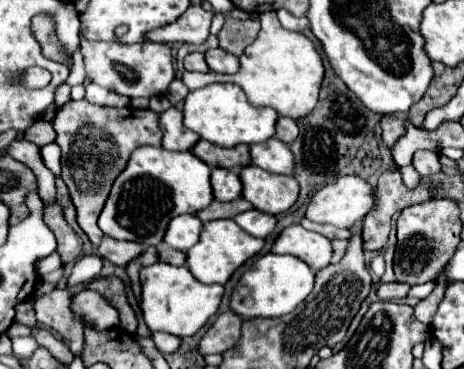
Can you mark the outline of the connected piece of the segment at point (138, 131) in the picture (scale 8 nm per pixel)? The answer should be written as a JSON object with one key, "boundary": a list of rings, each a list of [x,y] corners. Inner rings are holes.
{"boundary":[[[87,99],[65,103],[55,119],[53,129],[57,133],[55,143],[61,147],[61,179],[69,187],[73,205],[77,209],[77,223],[93,243],[99,247],[101,229],[97,227],[97,217],[105,205],[105,199],[111,191],[113,179],[123,171],[129,153],[141,145],[159,145],[161,129],[157,125],[159,115],[151,109],[135,109],[135,107],[99,107],[91,105]]]}

